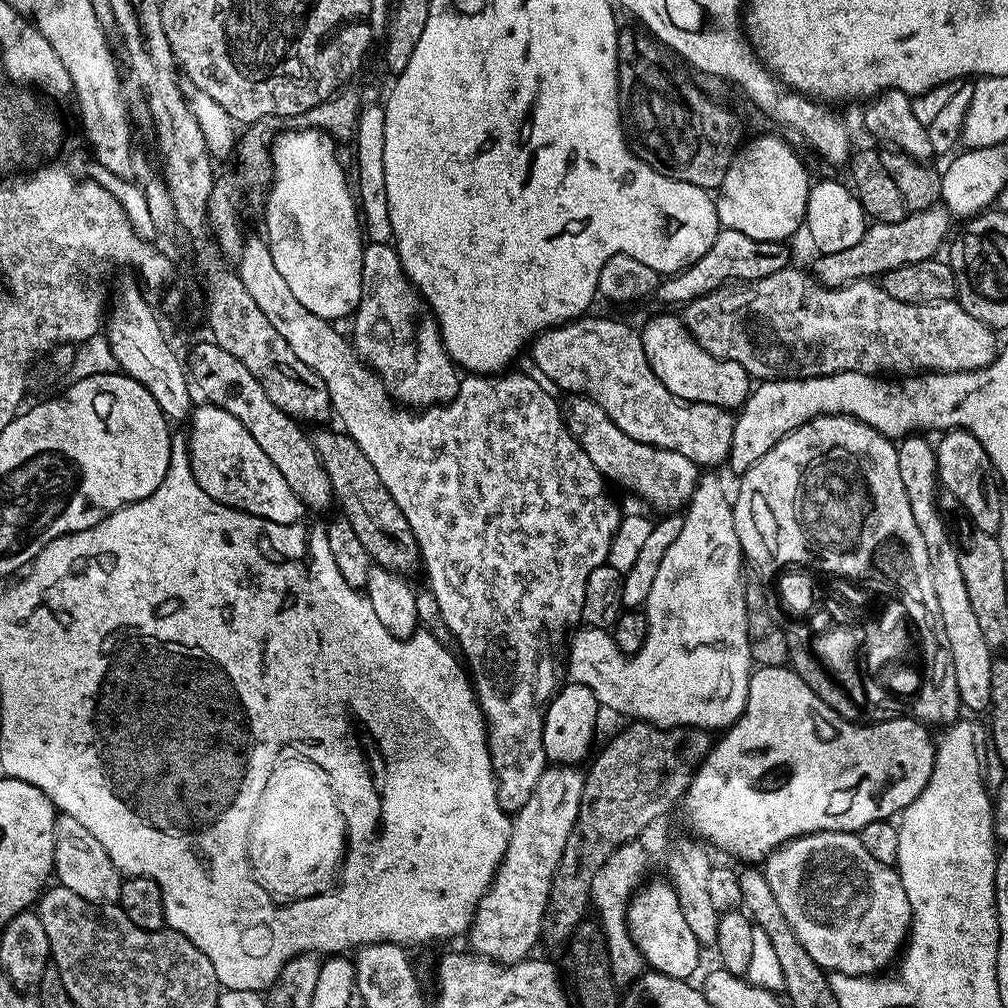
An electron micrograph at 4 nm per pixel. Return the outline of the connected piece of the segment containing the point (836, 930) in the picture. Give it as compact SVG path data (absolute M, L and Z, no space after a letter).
M815 832L788 840L781 848L776 848L763 861L762 871L766 882L770 882L770 890L774 890L774 898L778 898L778 906L782 906L782 914L786 914L786 922L798 934L798 942L806 946L806 954L818 962L818 966L828 972L841 972L847 976L874 976L885 971L888 963L901 955L902 949L908 939L908 928L912 925L912 911L910 910L910 898L906 898L906 890L902 890L902 878L895 867L876 861L862 846L859 835L855 832Z

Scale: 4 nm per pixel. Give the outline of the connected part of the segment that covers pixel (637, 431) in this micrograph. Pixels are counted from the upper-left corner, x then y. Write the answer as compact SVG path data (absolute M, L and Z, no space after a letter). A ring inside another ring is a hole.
M593 314L585 315L579 320L571 320L568 324L560 324L547 332L537 335L530 345L530 355L539 369L557 386L568 394L589 396L630 438L638 442L646 442L655 448L674 450L690 462L698 466L716 464L720 466L727 461L730 454L730 442L736 439L736 421L733 413L726 408L709 404L692 404L688 400L678 398L658 382L654 370L650 370L650 362L646 362L646 354L640 348L640 332L620 320L599 320Z

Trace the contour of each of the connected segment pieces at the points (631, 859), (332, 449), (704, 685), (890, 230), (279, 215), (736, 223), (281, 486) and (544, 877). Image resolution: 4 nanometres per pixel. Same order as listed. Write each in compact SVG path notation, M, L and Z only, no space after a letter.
M640 842L623 844L618 846L603 866L594 874L592 883L591 907L596 908L600 929L604 931L606 946L610 954L610 966L617 985L627 986L633 980L637 980L644 971L644 955L636 949L636 943L632 941L632 935L628 933L628 902L632 899L633 892L641 887L645 879L644 871L648 868L648 852L640 845Z
M317 427L310 439L326 474L330 478L332 495L335 503L340 504L339 511L354 526L362 546L366 546L366 554L370 554L373 565L391 572L408 574L412 567L417 567L420 560L420 547L414 538L414 530L410 530L410 522L406 522L406 514L398 510L398 502L390 498L390 490L382 486L382 478L378 478L378 470L370 463L370 458L362 454L362 446L354 442L347 432L330 428Z
M716 488L704 496L700 492L700 500L695 500L696 504L688 501L686 511L683 513L682 530L679 531L678 538L663 555L662 562L659 563L658 574L655 575L654 586L650 589L650 594L646 601L646 611L648 614L648 633L646 642L642 650L638 650L633 656L626 656L619 652L615 646L610 647L610 636L605 629L581 627L581 632L576 632L572 636L572 641L568 644L568 672L571 683L585 684L600 699L601 705L612 712L617 712L620 716L632 716L633 721L652 724L655 728L703 728L705 730L726 730L732 723L744 713L744 707L748 701L748 687L750 678L754 671L752 655L750 654L750 642L748 641L748 627L746 626L746 598L744 597L744 569L746 567L746 557L740 551L738 542L738 530L734 530L734 514L732 504L725 501L725 496L720 496Z
M937 206L921 212L908 212L902 222L869 223L862 238L854 246L837 253L817 255L817 260L810 267L811 275L827 288L841 288L855 280L879 278L898 266L931 260L939 253L936 251L939 250L940 243L949 239L948 220L950 221L948 209Z
M314 127L286 131L281 131L270 144L272 182L262 205L262 232L268 241L274 266L278 266L294 298L298 298L310 314L318 314L318 318L329 322L340 322L343 316L351 317L355 313L362 298L362 254L366 240L358 219L358 204L349 177L348 180L344 177L344 168L336 157L338 146L333 138Z
M756 136L741 147L715 193L721 228L742 230L755 240L787 241L802 228L810 187L808 172L795 150L778 136Z
M207 402L201 405L201 408L200 405L193 407L190 413L192 429L186 433L188 460L198 486L202 486L210 498L240 512L248 512L279 524L301 523L306 515L304 504L298 494L290 490L278 466L266 458L262 446L254 442L250 430L246 430L246 426L242 426L234 414Z
M545 767L542 778L538 778L534 786L534 794L530 794L526 806L515 813L506 854L491 886L478 902L466 933L466 940L472 943L471 951L475 955L485 956L498 964L516 964L533 955L532 947L539 942L540 936L542 940L550 886L558 862L562 862L566 838L570 838L570 830L574 830L583 789L584 772L579 767Z

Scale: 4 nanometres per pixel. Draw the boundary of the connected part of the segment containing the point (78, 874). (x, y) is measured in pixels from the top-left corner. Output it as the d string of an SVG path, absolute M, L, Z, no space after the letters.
M57 815L54 826L54 876L58 879L59 887L74 890L78 898L86 898L95 904L116 904L120 898L122 877L114 862L110 862L110 854L102 850L102 842L77 822L74 818Z

